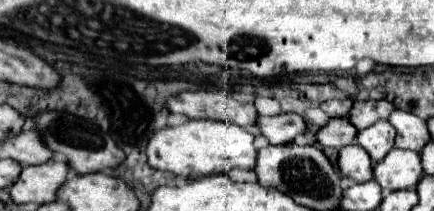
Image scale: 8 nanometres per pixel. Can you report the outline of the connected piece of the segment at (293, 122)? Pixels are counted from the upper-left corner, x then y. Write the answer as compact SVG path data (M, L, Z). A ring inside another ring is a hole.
M278 114L278 116L260 116L256 122L260 134L270 144L288 144L298 134L304 134L306 122L298 114Z

